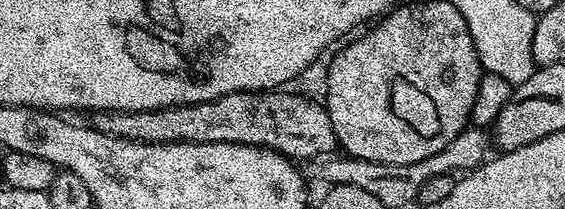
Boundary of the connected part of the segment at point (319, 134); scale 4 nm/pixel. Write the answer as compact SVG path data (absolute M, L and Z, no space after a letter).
M292 89L239 91L214 101L153 111L98 111L90 123L97 131L135 143L241 143L268 147L293 161L319 161L331 156L338 144L327 106L288 90Z

